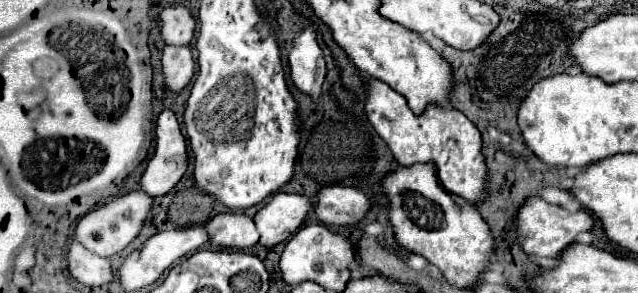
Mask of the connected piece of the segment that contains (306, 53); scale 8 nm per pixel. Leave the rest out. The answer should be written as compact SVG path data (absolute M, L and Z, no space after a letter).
M305 27L291 41L289 67L291 67L291 79L297 85L297 89L317 99L321 95L321 85L327 69L325 69L323 51L311 27Z

